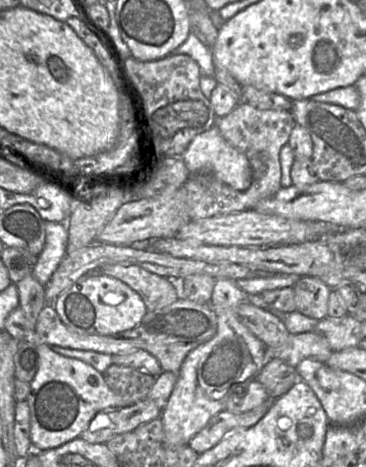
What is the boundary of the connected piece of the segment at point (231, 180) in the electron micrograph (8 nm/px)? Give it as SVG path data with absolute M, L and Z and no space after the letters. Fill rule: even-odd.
M216 123L209 130L194 137L181 158L190 174L212 174L219 181L238 191L244 191L251 185L252 169L247 157L222 137Z

